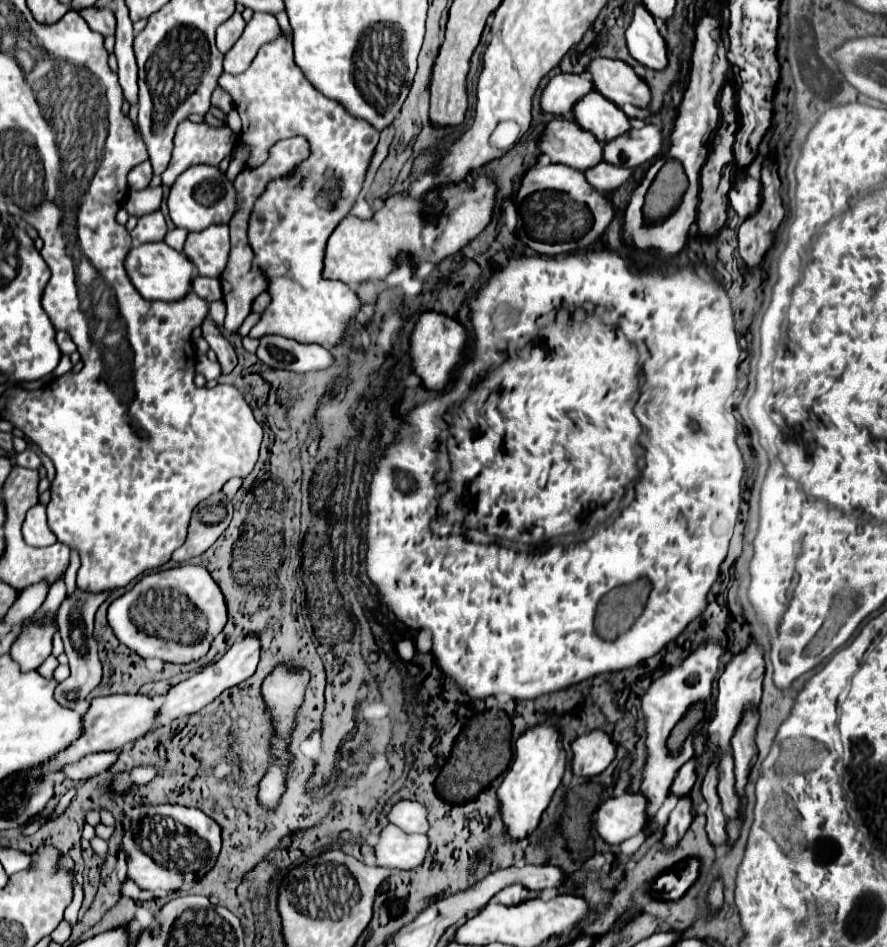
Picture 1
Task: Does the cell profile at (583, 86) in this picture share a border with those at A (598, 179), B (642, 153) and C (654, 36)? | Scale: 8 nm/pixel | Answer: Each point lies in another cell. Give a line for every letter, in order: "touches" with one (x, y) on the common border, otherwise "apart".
A: apart
B: apart
C: apart

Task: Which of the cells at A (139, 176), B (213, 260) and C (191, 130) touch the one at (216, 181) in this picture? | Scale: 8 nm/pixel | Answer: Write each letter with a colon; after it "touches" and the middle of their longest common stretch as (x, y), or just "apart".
A: apart
B: touches (207, 227)
C: touches (189, 167)

